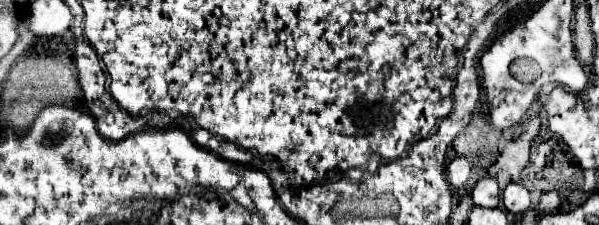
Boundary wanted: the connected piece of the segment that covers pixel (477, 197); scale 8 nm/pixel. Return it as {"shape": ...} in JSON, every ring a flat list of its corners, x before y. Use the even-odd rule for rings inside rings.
{"shape":[[490,176,478,180,476,186,474,186,474,190,472,190,472,200,474,200,474,206,498,208,498,204,500,204,498,182,494,178,490,178]]}

